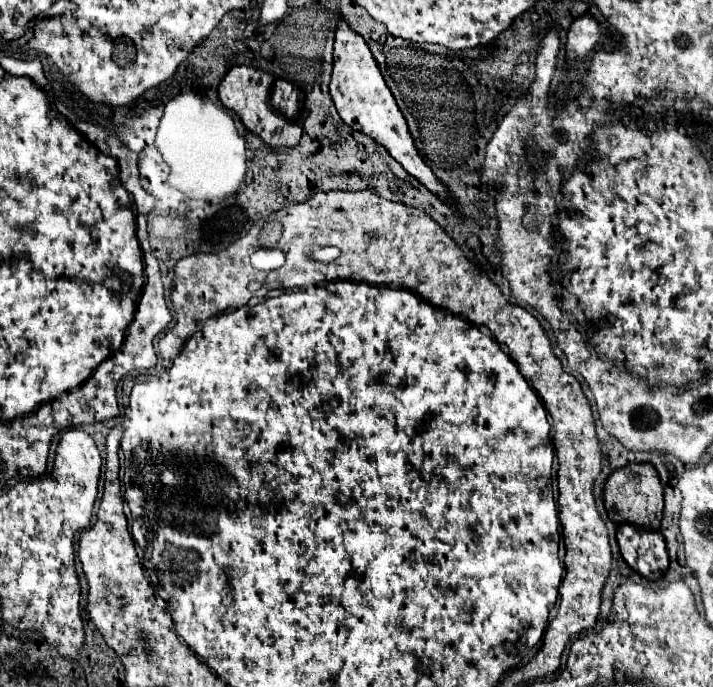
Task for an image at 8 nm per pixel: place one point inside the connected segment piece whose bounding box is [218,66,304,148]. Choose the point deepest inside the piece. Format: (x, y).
(246, 90)

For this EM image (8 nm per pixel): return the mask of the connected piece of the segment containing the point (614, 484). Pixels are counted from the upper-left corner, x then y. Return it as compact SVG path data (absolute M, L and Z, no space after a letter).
M628 464L616 470L604 486L604 506L614 524L634 524L646 530L660 530L664 512L664 490L652 464Z

